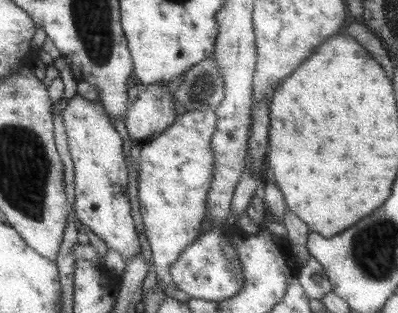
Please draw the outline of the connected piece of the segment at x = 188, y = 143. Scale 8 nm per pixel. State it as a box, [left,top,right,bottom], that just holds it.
[139,109,219,289]

